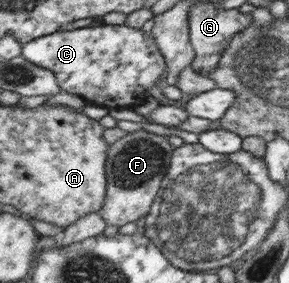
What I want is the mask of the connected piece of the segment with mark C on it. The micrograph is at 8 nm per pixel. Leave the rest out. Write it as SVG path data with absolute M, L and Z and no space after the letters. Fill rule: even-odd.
M98 25L57 31L25 43L23 58L51 70L65 93L79 95L87 104L109 109L135 108L166 69L167 62L152 32L126 25Z

